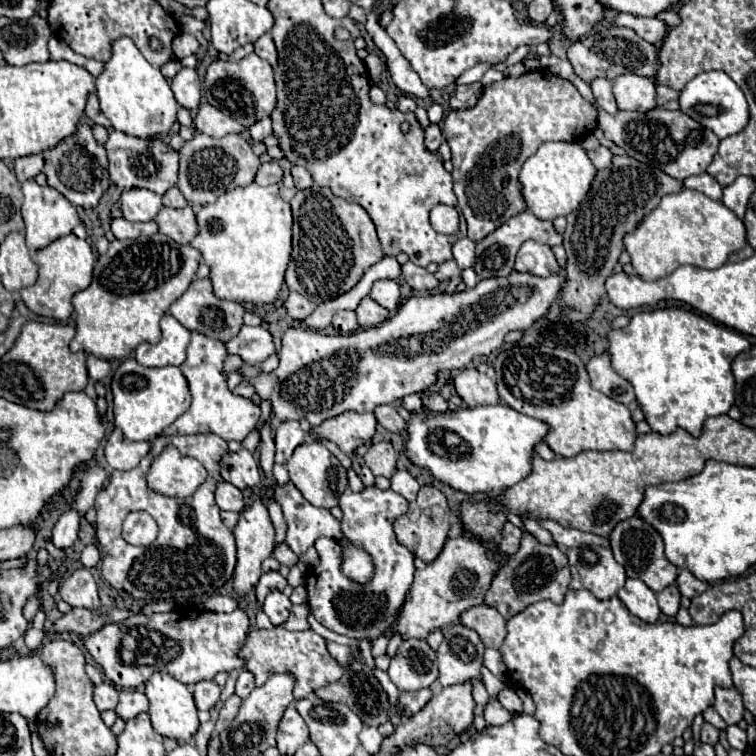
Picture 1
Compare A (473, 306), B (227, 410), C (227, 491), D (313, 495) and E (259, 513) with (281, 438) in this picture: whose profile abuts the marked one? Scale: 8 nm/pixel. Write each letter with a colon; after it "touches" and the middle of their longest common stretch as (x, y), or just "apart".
A: touches (291, 419)
B: apart
C: apart
D: touches (295, 449)
E: apart

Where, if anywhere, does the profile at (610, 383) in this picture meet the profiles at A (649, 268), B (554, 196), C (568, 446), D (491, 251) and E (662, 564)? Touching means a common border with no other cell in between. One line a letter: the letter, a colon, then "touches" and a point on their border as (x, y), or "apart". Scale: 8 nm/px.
A: apart
B: apart
C: touches (600, 390)
D: apart
E: apart

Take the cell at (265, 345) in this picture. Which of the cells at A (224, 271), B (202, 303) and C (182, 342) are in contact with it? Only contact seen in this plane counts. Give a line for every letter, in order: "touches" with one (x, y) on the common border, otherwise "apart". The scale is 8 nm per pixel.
A: apart
B: touches (236, 334)
C: apart

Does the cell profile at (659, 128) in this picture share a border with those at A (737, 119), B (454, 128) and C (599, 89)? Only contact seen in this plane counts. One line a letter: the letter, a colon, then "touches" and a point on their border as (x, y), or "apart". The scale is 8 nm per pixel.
A: touches (701, 123)
B: touches (598, 116)
C: touches (607, 111)

